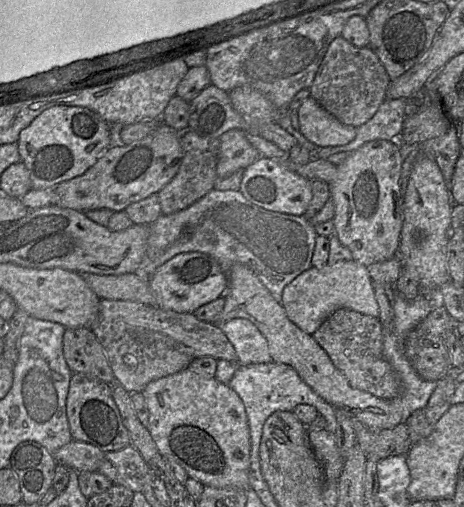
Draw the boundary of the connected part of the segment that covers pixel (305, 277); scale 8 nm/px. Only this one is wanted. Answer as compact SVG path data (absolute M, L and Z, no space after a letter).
M340 260L334 264L327 262L322 267L311 266L285 286L281 304L289 320L309 335L313 335L319 326L340 308L379 317L379 307L368 269L354 260Z

